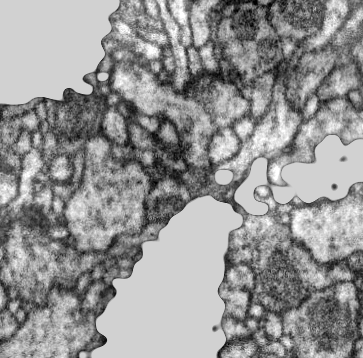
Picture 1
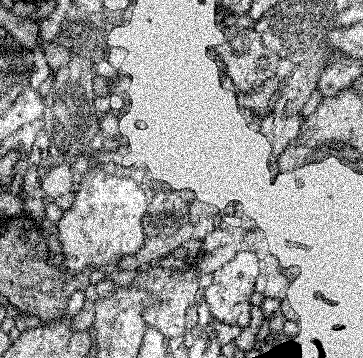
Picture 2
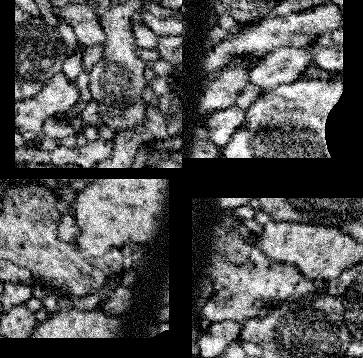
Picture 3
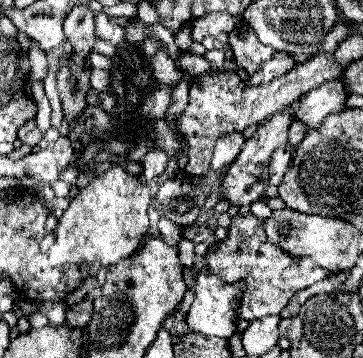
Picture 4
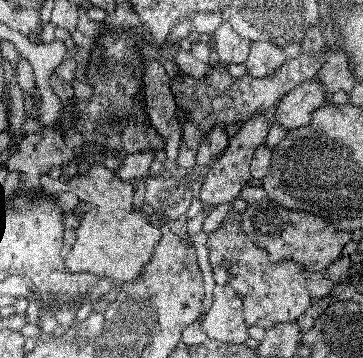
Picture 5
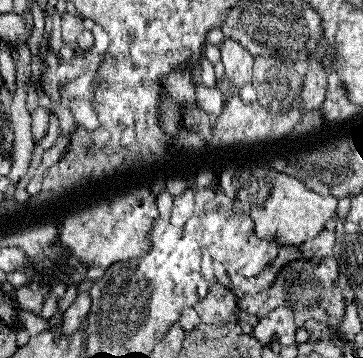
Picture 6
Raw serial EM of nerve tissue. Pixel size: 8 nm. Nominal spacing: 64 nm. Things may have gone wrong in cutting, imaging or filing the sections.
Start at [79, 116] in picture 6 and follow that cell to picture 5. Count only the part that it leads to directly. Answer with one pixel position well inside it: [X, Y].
[83, 91]

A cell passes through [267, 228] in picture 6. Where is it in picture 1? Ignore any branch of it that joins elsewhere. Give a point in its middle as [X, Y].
[332, 232]

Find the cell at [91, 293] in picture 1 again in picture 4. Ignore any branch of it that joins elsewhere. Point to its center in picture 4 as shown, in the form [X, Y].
[76, 318]

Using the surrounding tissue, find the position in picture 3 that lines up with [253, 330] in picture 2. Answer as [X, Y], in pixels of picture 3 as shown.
[206, 349]

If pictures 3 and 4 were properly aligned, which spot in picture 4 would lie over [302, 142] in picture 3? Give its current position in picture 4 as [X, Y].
[348, 170]

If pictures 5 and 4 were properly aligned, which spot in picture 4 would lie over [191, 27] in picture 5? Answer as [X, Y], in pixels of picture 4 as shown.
[208, 34]

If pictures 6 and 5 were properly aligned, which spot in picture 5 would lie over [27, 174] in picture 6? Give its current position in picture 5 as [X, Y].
[15, 136]

